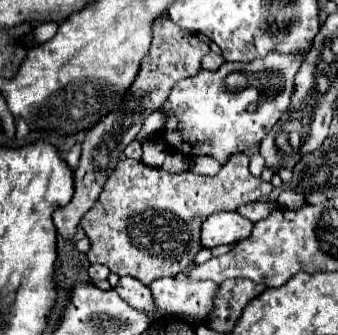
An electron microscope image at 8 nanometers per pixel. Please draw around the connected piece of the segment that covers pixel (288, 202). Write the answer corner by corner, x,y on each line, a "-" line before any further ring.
282,190
282,194
278,196
278,204
288,210
298,210
304,204
304,196
294,190

